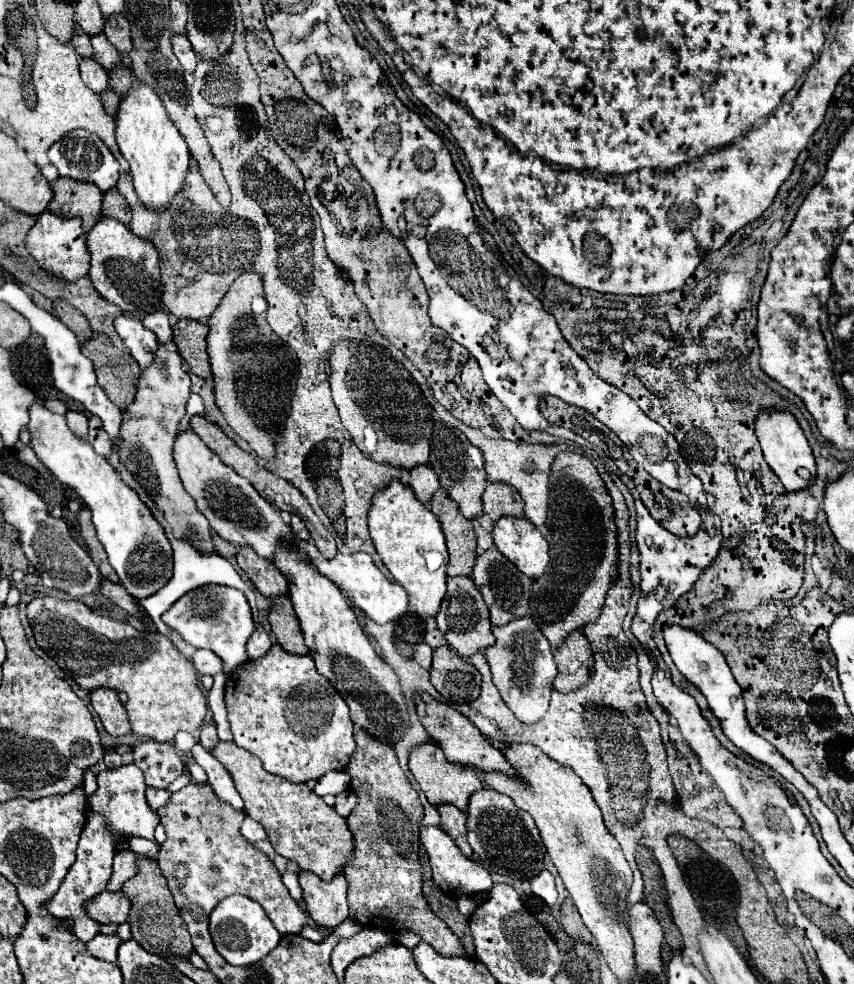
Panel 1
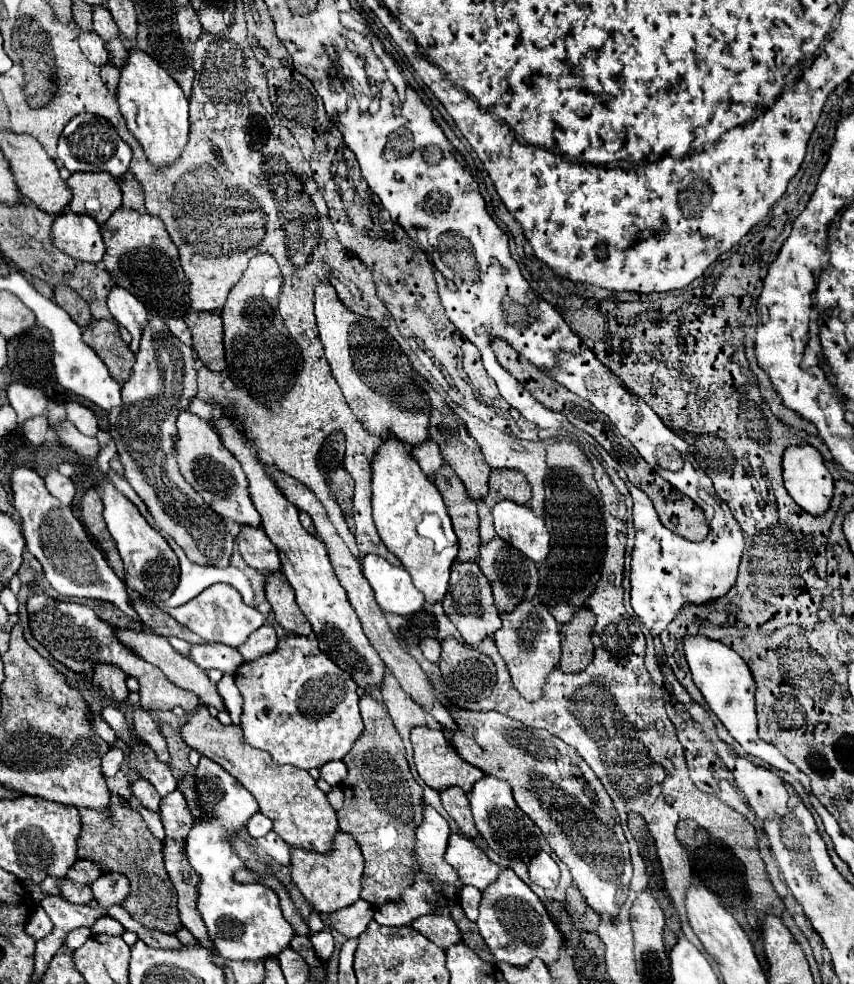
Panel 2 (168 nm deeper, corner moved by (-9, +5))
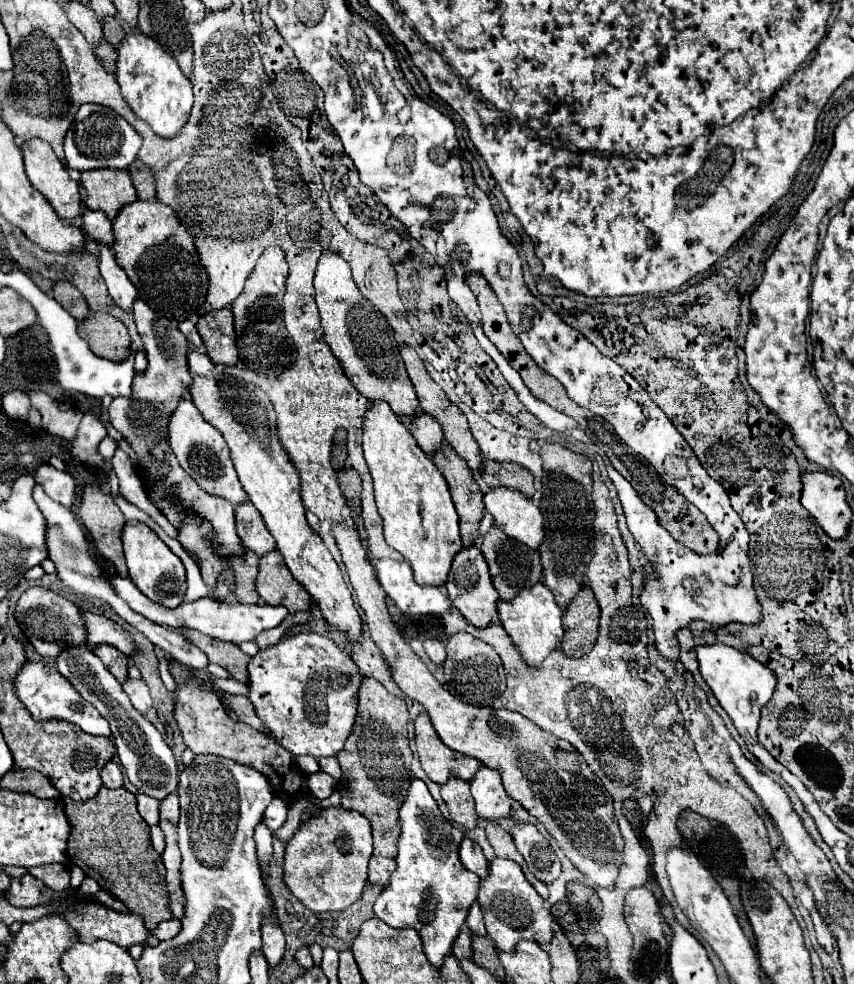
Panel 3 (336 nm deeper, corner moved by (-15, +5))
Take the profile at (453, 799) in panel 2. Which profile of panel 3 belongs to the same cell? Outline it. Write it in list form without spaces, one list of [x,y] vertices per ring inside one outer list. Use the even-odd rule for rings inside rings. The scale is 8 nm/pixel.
[[[449,778],[449,782],[441,786],[441,796],[443,796],[445,804],[447,804],[447,810],[449,810],[451,818],[457,824],[461,824],[467,830],[477,826],[479,816],[475,812],[475,804],[473,804],[467,780]]]

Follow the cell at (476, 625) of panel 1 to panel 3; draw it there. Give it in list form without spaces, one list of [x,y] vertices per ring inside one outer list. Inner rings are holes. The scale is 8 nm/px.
[[[477,546],[463,548],[463,550],[455,556],[445,588],[447,588],[447,592],[449,592],[451,604],[453,604],[453,606],[459,610],[459,614],[461,614],[469,624],[473,624],[475,628],[487,628],[487,626],[495,620],[499,596],[497,596],[497,590],[495,590],[493,584],[491,584],[487,562],[485,562],[485,558],[483,558],[483,554],[481,554],[481,550],[479,550]]]

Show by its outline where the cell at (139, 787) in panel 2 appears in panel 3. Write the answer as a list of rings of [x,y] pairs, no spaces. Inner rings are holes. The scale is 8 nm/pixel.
[[[137,794],[137,808],[139,814],[143,816],[143,820],[153,826],[159,822],[159,800],[157,798],[149,798],[147,794]]]

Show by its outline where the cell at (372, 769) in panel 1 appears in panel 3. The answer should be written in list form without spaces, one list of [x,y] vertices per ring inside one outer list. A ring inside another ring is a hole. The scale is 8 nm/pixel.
[[[363,678],[359,688],[359,714],[355,730],[347,740],[347,746],[337,754],[343,776],[337,782],[337,790],[343,796],[343,808],[363,814],[371,822],[373,830],[373,856],[369,862],[369,882],[387,888],[391,874],[397,870],[397,840],[401,834],[399,808],[403,806],[411,774],[413,754],[407,738],[407,706],[401,698],[389,694],[377,680]]]

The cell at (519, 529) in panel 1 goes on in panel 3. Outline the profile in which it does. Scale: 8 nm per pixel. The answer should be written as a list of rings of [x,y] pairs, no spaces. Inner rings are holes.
[[[493,488],[485,498],[485,510],[495,518],[497,526],[509,536],[533,550],[545,540],[541,510],[515,488]]]

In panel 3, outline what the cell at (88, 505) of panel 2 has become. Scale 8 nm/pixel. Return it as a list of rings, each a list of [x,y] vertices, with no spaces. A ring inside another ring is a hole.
[[[85,486],[79,518],[87,528],[97,552],[115,564],[121,578],[127,578],[129,570],[121,548],[121,528],[125,524],[125,516],[113,498],[99,486]]]

